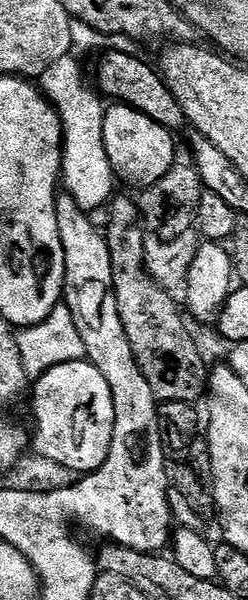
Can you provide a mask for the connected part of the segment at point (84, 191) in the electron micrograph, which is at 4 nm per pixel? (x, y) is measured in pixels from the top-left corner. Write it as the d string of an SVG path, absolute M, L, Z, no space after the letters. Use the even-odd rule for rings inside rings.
M73 55L60 58L60 62L56 62L40 77L40 87L62 119L61 183L76 206L80 206L88 214L94 214L97 208L105 209L111 203L115 195L116 177L105 149L104 120L107 109L102 104L103 97L93 96L86 89L82 68L74 59Z

